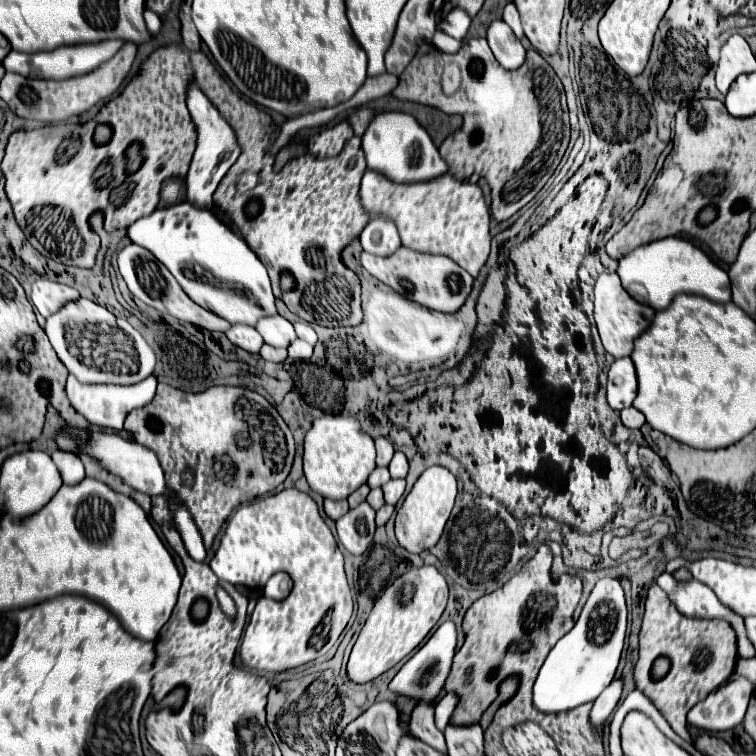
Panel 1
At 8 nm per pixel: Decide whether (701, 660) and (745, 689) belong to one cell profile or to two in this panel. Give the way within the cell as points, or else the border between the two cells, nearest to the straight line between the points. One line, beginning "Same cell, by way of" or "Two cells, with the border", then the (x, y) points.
Two cells, with the border (688, 725), (688, 712), (698, 702), (704, 700), (710, 692), (725, 684), (730, 679), (730, 676), (735, 673)

